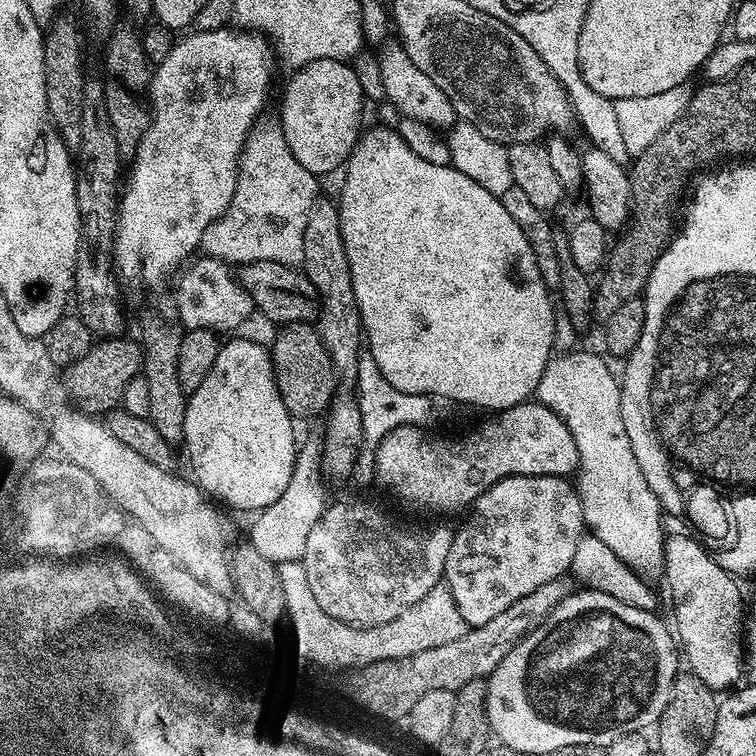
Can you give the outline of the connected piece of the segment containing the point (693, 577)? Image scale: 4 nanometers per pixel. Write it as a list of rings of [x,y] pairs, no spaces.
[[[668,532],[664,542],[664,572],[663,579],[668,579],[668,588],[672,591],[672,596],[676,599],[676,628],[674,624],[674,632],[678,637],[679,647],[688,655],[687,667],[695,673],[698,678],[702,678],[702,682],[706,682],[709,688],[713,690],[721,690],[720,688],[728,686],[730,684],[735,685],[740,676],[740,668],[744,666],[744,625],[746,622],[746,606],[742,604],[742,594],[739,586],[736,584],[737,580],[731,573],[725,571],[719,563],[717,563],[711,552],[700,543],[699,539],[695,535],[689,534],[687,536],[684,532]]]

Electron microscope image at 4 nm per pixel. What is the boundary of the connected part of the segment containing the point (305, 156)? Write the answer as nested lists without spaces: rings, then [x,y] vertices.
[[[312,58],[288,80],[280,100],[279,131],[307,172],[321,174],[343,169],[362,131],[360,111],[366,97],[355,67],[343,60]]]

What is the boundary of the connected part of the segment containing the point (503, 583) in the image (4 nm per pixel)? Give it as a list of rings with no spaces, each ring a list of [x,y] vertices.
[[[507,476],[502,478],[494,486],[490,486],[476,500],[475,504],[471,505],[470,513],[472,517],[465,522],[459,529],[455,529],[452,545],[450,546],[450,554],[444,563],[443,579],[446,581],[446,586],[450,590],[453,598],[457,602],[469,600],[472,604],[481,604],[484,608],[489,608],[489,613],[498,613],[505,611],[512,603],[518,602],[524,596],[538,590],[542,585],[550,583],[551,580],[559,580],[567,573],[572,565],[574,550],[578,546],[581,536],[585,535],[586,525],[584,522],[584,507],[580,501],[580,493],[574,487],[571,479],[562,476]]]

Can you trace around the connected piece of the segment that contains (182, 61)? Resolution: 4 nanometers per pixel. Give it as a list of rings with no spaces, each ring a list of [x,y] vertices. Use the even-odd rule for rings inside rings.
[[[225,26],[219,28],[218,30],[214,30],[213,32],[201,32],[199,30],[193,31],[193,36],[188,36],[185,40],[177,39],[175,43],[172,45],[172,49],[170,50],[170,54],[162,61],[162,63],[155,65],[154,71],[156,73],[153,76],[150,76],[150,92],[152,88],[152,100],[150,96],[150,104],[154,109],[154,115],[152,117],[152,125],[148,128],[148,133],[144,135],[142,138],[142,142],[136,148],[134,153],[134,159],[136,161],[132,164],[132,173],[127,173],[126,183],[122,188],[122,195],[120,196],[120,223],[116,225],[116,247],[114,249],[114,267],[118,273],[119,279],[121,281],[127,282],[129,280],[130,283],[136,284],[139,280],[145,280],[148,284],[158,284],[162,280],[166,279],[168,275],[171,274],[172,271],[175,270],[176,267],[179,266],[180,263],[183,262],[184,259],[187,258],[188,255],[191,254],[192,251],[195,250],[196,247],[200,244],[200,239],[204,236],[204,231],[209,231],[210,225],[219,220],[221,216],[223,216],[224,211],[228,208],[229,204],[232,203],[232,195],[236,192],[236,178],[238,175],[238,161],[240,159],[240,150],[244,147],[244,141],[248,138],[248,133],[253,131],[254,125],[252,124],[256,120],[256,115],[259,114],[260,111],[264,108],[264,103],[268,100],[268,83],[272,80],[272,54],[266,48],[268,47],[267,41],[265,37],[260,34],[253,34],[248,30],[235,30],[236,32],[231,32],[231,27]]]

